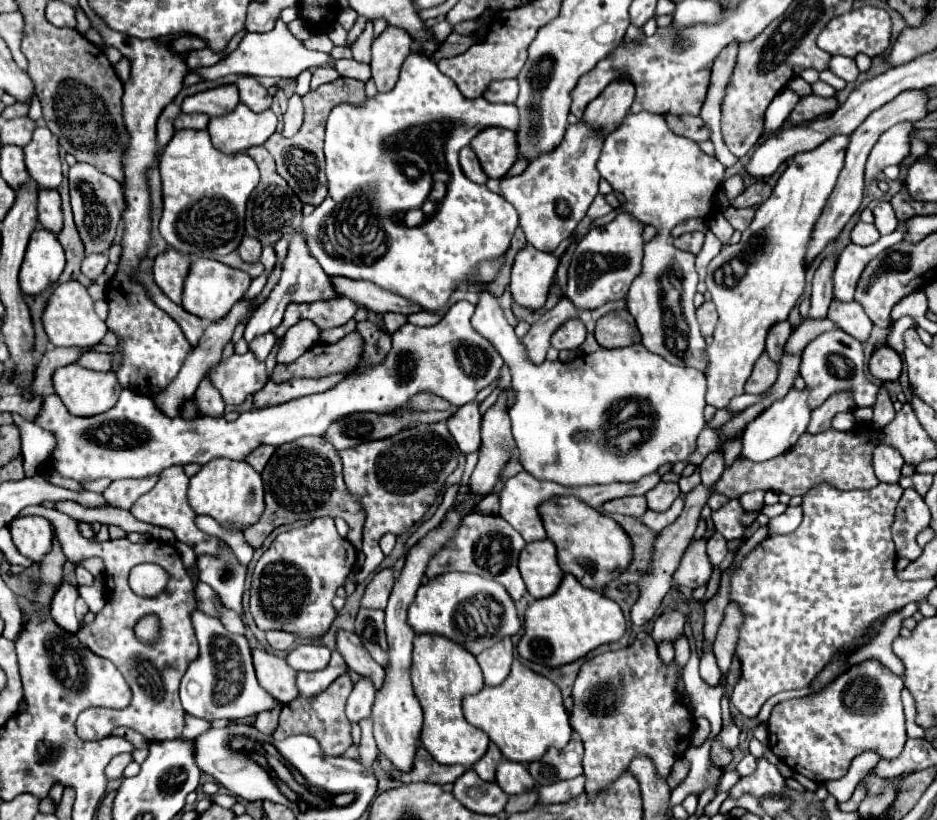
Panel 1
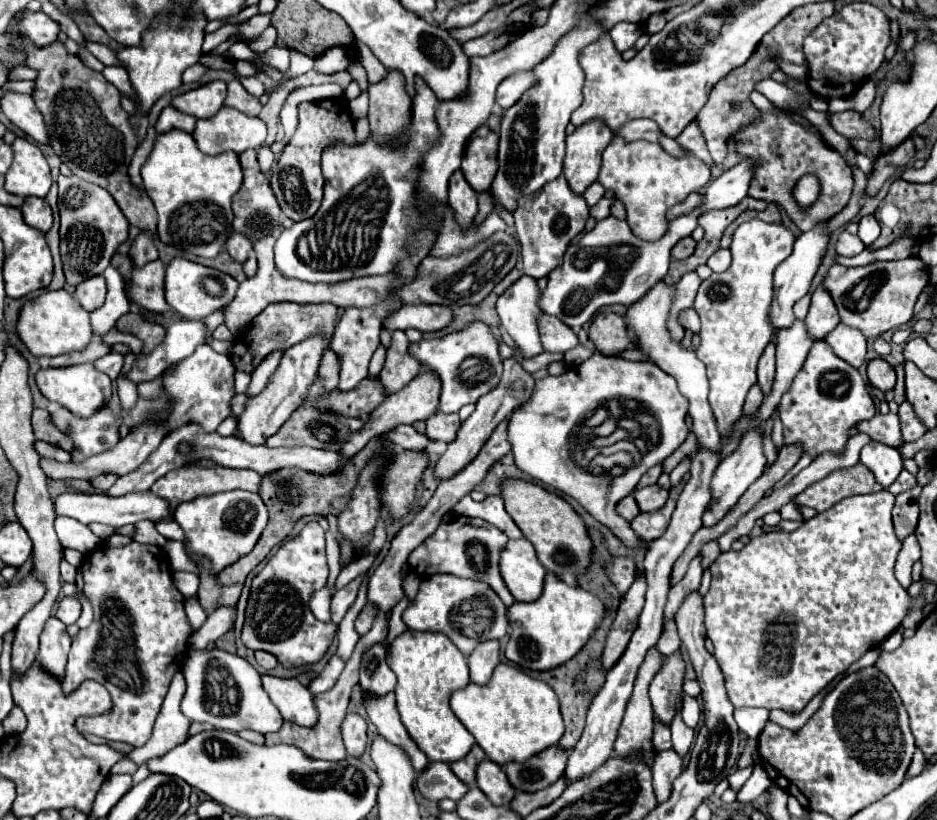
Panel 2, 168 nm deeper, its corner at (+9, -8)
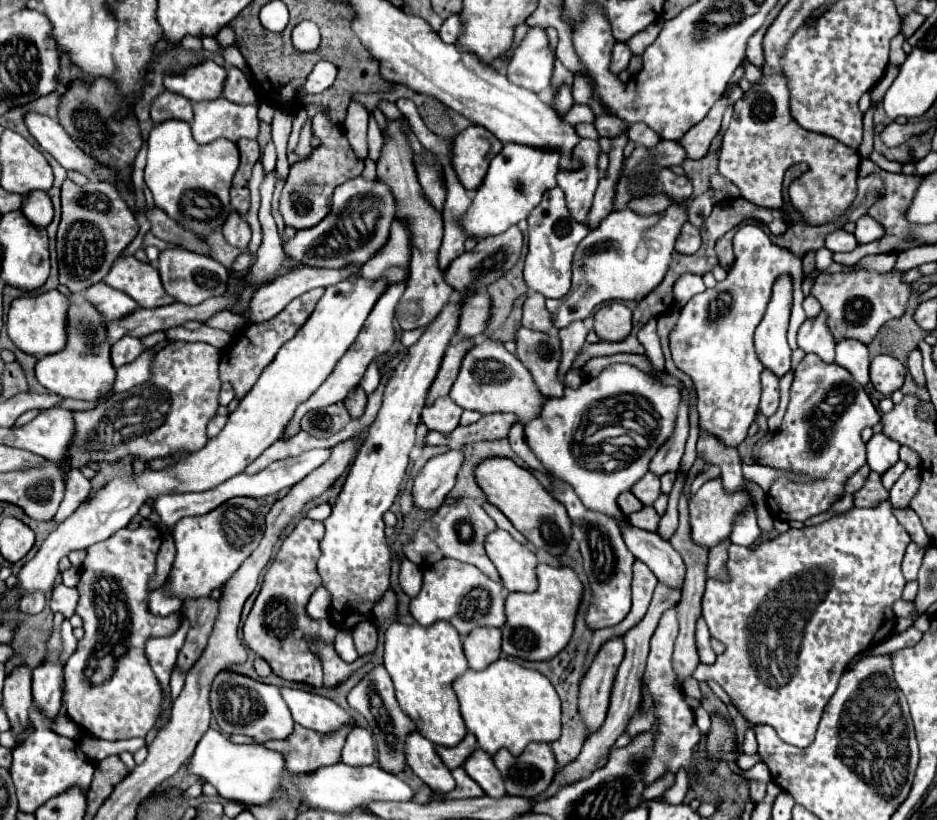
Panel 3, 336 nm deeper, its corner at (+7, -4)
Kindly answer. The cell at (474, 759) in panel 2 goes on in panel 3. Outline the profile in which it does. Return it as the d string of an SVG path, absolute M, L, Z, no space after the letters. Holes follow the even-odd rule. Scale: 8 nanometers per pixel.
M467 733L467 737L457 747L451 747L451 749L449 747L437 747L437 753L449 769L457 769L469 759L469 755L475 749L477 749L477 739L473 733Z

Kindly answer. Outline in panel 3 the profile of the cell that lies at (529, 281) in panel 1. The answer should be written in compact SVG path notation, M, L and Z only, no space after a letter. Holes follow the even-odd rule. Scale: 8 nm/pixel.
M523 325L515 329L517 357L531 371L533 381L547 397L561 397L563 383L557 381L557 365L561 359L561 347L557 333L537 333Z

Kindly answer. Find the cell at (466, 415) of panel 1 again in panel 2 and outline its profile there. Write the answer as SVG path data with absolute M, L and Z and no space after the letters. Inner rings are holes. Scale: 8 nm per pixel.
M435 411L427 419L427 437L431 441L441 441L441 443L451 443L457 437L461 419L457 413L439 413Z

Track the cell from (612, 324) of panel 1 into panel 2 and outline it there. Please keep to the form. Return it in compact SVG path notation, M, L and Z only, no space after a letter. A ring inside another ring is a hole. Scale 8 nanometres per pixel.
M599 313L589 327L589 339L605 355L617 355L631 343L625 319L615 313Z

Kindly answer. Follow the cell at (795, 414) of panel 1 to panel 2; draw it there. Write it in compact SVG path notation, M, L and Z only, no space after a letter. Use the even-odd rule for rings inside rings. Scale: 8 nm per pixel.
M751 429L745 433L739 449L735 453L731 453L729 457L725 457L719 467L713 473L711 479L711 501L703 513L703 527L713 527L715 523L719 523L739 501L739 497L749 489L749 485L753 481L757 481L761 477L761 473L765 471L765 455L763 455L763 435L757 429Z

